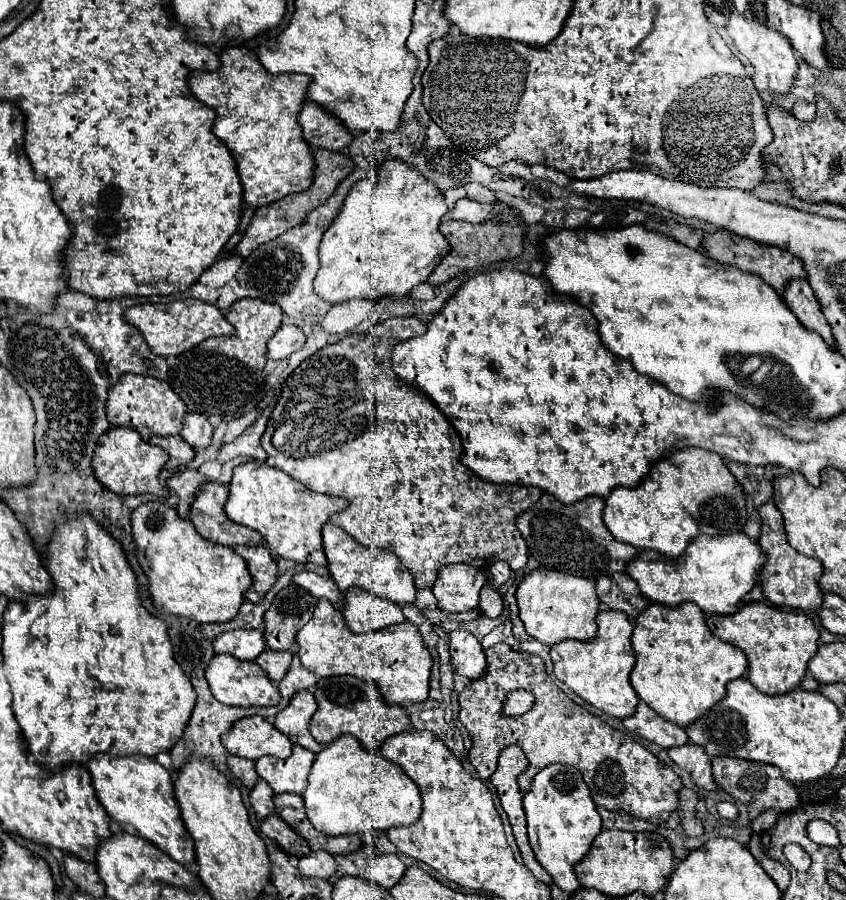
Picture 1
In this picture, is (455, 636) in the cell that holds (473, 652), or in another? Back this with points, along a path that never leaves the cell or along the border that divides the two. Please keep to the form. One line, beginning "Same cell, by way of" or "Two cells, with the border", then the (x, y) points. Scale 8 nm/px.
Same cell, by way of (465, 646)

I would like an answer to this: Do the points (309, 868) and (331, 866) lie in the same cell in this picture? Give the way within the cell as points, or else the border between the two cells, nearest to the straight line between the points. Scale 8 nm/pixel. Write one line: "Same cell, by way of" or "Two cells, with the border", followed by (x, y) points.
Same cell, by way of (320, 872)

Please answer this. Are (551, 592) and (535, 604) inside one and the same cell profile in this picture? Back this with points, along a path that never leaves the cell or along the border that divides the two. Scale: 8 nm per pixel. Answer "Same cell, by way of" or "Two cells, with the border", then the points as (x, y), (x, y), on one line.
Same cell, by way of (546, 601)

